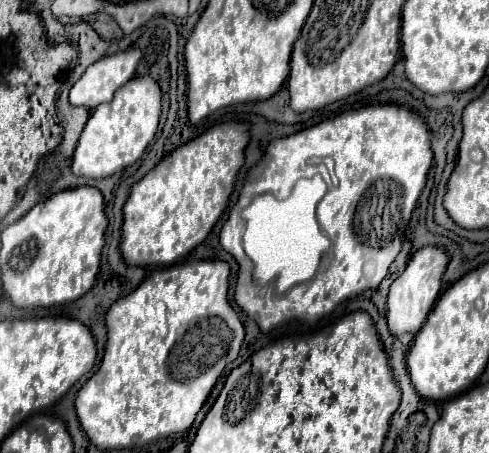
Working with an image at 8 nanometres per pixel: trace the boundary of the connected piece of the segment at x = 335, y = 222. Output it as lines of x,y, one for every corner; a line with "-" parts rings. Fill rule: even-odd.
367,105
331,117
289,137
271,141
261,161
247,171
239,199
219,235
223,249
229,251
239,263
235,287
237,305
267,333
294,317
307,324
316,324
320,317
329,315
341,301
365,289
375,289
385,279
389,265
401,251
411,211
415,209
415,203
425,187
431,163
433,151
425,121
399,105
-
269,155
275,157
275,165
271,169
273,183
269,183
-
325,157
333,159
337,185
333,185
331,179
331,185
327,185
327,195
319,203
316,214
319,225
331,239
331,253
325,257
319,273
313,279
292,288
286,298
277,298
273,296
272,286
261,289
251,279
251,261
243,251
245,227
241,227
241,211
259,193
271,191
277,197
283,197
286,174
294,174
297,167
304,173
317,173
323,177
323,173
317,171
317,165
323,165
327,173
329,167
317,159
-
325,221
329,225
325,225

